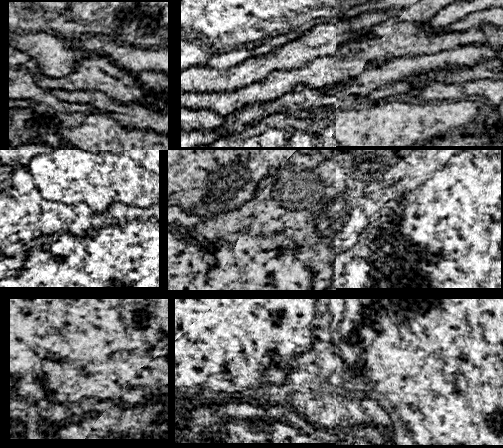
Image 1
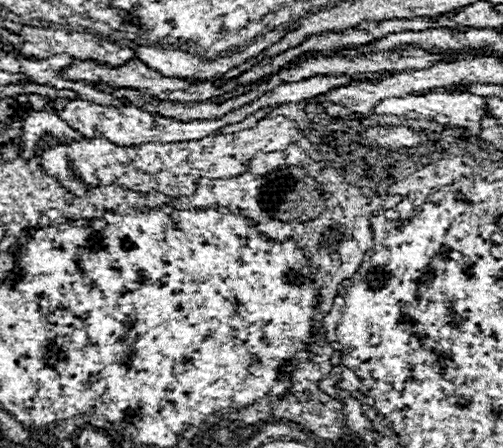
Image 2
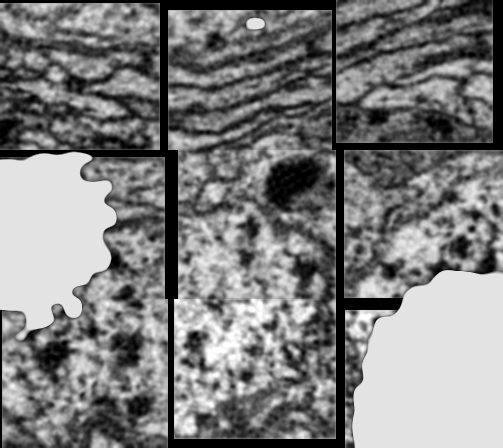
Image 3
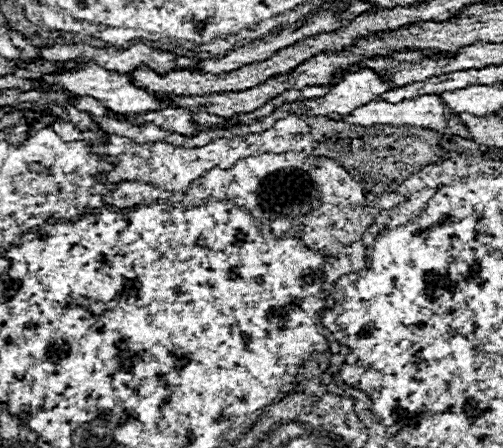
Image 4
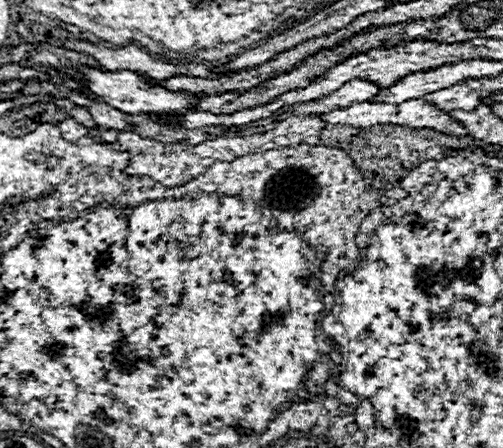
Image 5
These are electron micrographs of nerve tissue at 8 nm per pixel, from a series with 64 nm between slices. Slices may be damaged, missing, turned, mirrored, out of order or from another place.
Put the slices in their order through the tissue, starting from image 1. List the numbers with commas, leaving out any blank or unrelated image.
1, 2, 3, 4, 5

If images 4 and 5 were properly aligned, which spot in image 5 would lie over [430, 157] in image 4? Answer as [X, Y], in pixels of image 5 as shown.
[431, 154]

